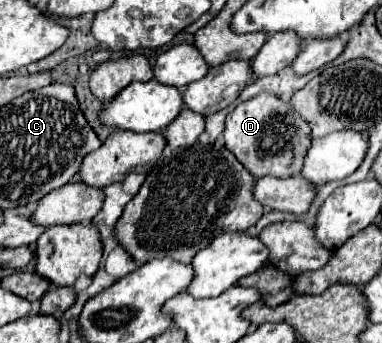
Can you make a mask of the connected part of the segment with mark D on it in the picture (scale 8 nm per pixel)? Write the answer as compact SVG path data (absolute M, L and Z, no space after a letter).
M266 92L238 104L226 116L224 142L226 142L226 150L230 150L254 178L264 178L264 176L288 178L290 174L296 176L302 168L304 154L310 146L308 132L310 132L308 124L300 118L296 110L292 110L290 104Z

